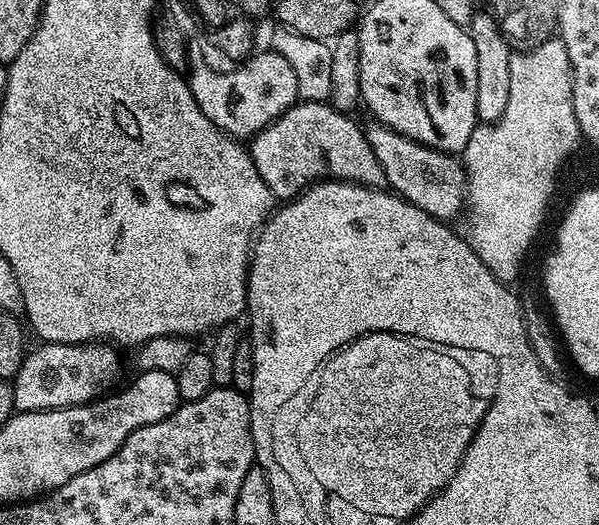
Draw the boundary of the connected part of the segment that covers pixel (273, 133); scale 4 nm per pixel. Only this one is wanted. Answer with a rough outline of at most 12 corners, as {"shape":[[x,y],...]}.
{"shape":[[302,101],[247,148],[274,198],[322,180],[380,189],[365,130]]}

